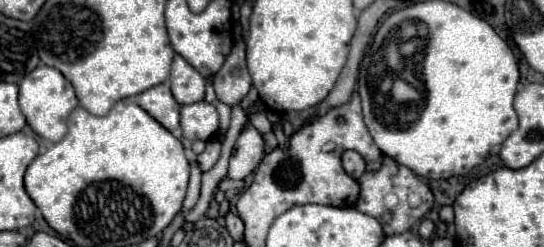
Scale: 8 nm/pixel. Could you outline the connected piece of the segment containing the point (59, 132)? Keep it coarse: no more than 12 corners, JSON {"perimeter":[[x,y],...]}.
{"perimeter":[[39,65],[19,83],[29,127],[61,141],[79,105],[61,71]]}

